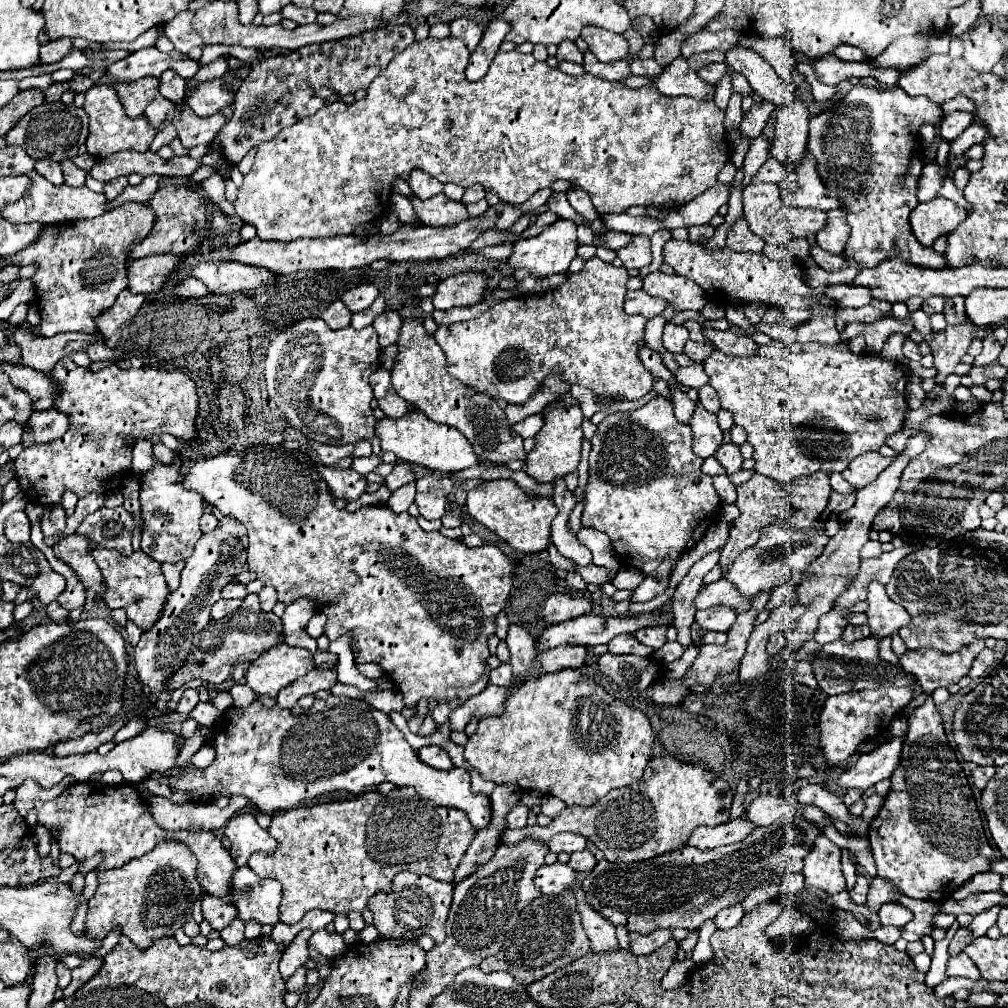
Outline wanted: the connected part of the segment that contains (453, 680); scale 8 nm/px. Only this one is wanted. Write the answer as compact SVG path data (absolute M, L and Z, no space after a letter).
M288 438L288 440L280 440L278 444L258 444L256 448L248 448L248 452L244 454L228 454L222 456L224 462L220 462L220 478L216 478L216 482L184 482L186 488L194 488L204 502L208 502L210 506L216 506L222 514L226 516L234 516L236 520L240 520L246 528L248 528L248 538L250 538L250 546L248 546L248 568L252 572L258 574L258 580L262 580L266 586L274 586L278 590L278 600L284 604L292 604L298 598L310 598L318 604L320 612L326 614L328 622L324 628L324 634L330 640L336 640L344 634L350 634L350 648L354 652L354 662L364 664L364 662L374 662L378 664L386 676L390 678L390 682L394 682L394 686L402 692L404 700L408 702L408 706L418 706L420 700L428 700L428 698L438 698L438 702L446 702L446 698L460 698L460 700L468 700L476 694L480 694L486 686L488 686L488 638L494 636L496 632L496 616L498 612L504 608L506 598L512 590L512 562L508 556L502 554L502 550L494 544L484 544L480 548L468 548L464 542L460 540L452 540L442 536L440 532L424 532L418 526L418 520L412 518L408 512L402 514L394 514L386 504L380 506L362 506L356 512L346 512L346 510L338 510L334 506L334 498L326 488L326 482L320 478L320 474L316 472L316 454L308 444L302 444L300 438Z

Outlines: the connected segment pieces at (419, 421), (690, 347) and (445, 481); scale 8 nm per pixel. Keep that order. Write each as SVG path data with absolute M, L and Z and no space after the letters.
M412 410L408 412L408 416L402 416L402 418L386 416L376 422L374 430L380 438L382 450L394 452L398 460L404 460L404 462L420 464L440 472L456 472L456 470L464 470L478 464L478 458L472 446L468 444L468 440L464 438L464 434L460 434L456 428L448 428L444 424L436 424L428 420L428 416L424 416L424 412L420 410Z
M688 340L686 346L684 346L684 354L690 356L694 362L704 362L712 354L712 350L714 350L714 346L706 344L706 342L692 342L692 340Z
M432 474L416 482L416 506L426 520L444 516L446 496L452 490L452 480L446 474Z

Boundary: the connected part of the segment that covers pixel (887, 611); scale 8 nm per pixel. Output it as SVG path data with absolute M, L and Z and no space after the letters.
M872 582L868 586L868 610L864 612L868 618L868 628L872 638L886 638L888 634L898 632L902 626L910 622L910 616L900 604L892 602L880 582Z

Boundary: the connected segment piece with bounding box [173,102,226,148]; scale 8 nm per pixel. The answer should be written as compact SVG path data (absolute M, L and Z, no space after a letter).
M184 102L178 104L176 118L173 120L178 136L186 148L194 148L198 144L210 144L214 140L216 132L224 124L226 124L226 116L214 114L210 118L200 118Z

